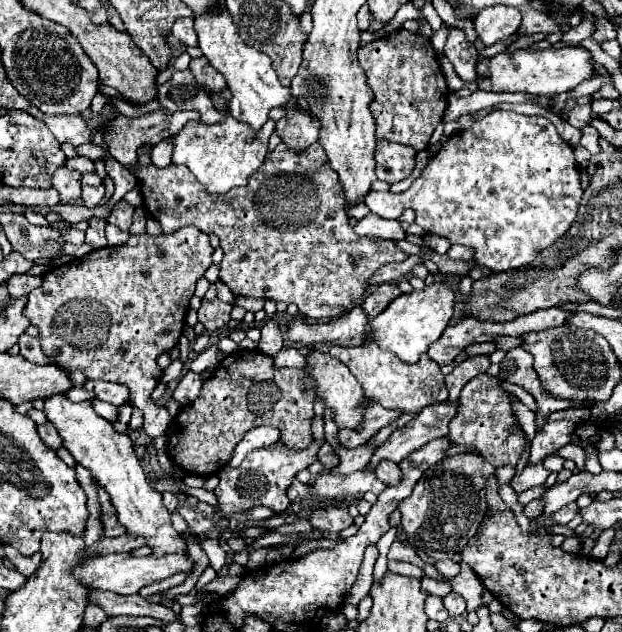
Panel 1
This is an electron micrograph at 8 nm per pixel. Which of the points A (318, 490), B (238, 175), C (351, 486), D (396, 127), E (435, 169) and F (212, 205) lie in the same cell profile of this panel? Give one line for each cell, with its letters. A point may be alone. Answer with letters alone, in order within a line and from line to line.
A C
B
D
E
F

